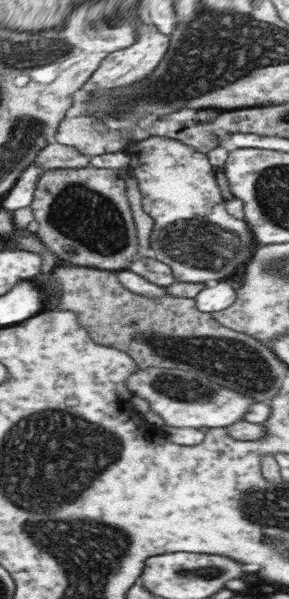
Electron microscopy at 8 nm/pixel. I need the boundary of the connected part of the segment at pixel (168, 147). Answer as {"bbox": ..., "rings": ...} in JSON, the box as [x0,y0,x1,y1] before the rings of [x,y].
{"bbox":[125,135,256,284],"rings":[[[154,135],[128,144],[125,152],[129,155],[128,171],[139,183],[143,210],[154,219],[150,242],[156,252],[155,259],[173,270],[176,282],[212,284],[212,279],[226,277],[238,265],[242,265],[242,261],[254,255],[256,245],[252,230],[246,225],[247,221],[226,215],[224,211],[226,201],[218,189],[216,171],[208,163],[206,153],[200,153],[181,141]]]}

